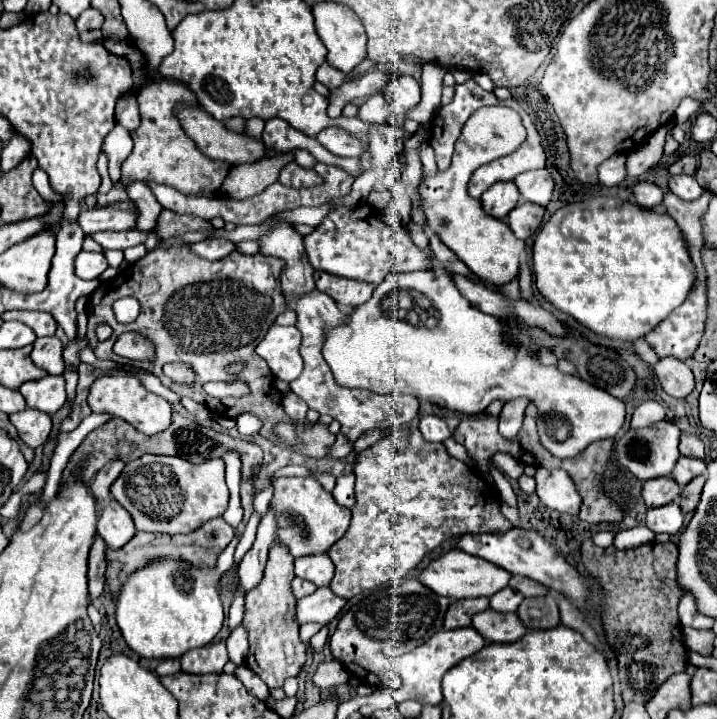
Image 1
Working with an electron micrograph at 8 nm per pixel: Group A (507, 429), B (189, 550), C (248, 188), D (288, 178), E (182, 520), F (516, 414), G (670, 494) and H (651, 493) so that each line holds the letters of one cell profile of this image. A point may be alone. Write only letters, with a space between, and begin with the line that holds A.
A F
B
C
D
E
G H

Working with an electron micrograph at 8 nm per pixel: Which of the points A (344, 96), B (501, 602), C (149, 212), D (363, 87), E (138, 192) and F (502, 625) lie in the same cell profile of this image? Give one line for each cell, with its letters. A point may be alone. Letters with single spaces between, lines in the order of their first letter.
A D
B
C E
F

